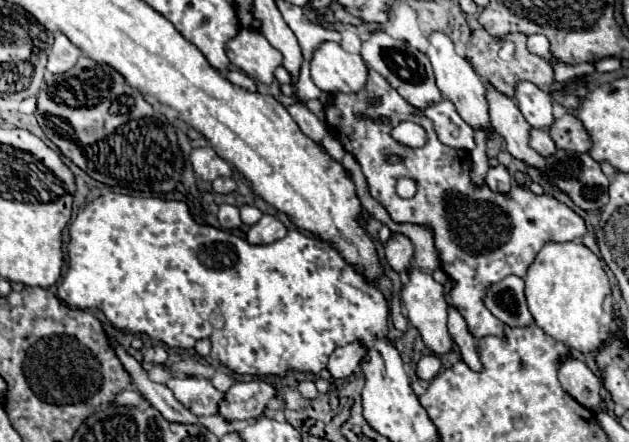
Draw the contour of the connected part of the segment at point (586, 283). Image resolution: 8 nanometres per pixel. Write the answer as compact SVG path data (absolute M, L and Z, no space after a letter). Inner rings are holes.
M579 240L565 244L549 242L541 248L527 270L525 296L535 324L557 342L581 352L595 352L611 336L613 296L609 278L599 258Z

